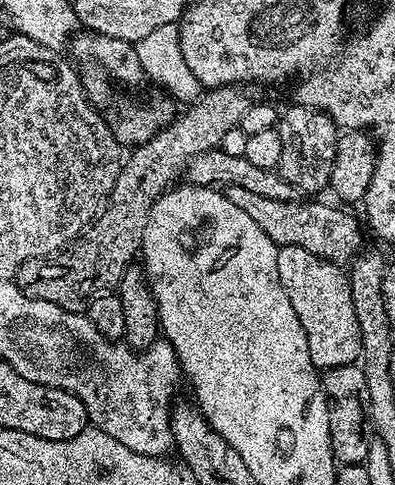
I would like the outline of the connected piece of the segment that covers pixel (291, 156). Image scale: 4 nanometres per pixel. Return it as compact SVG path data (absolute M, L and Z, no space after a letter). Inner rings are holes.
M291 104L287 110L283 109L278 115L278 125L280 132L280 164L277 171L282 175L288 184L295 186L303 195L318 196L323 189L329 187L332 176L332 160L336 156L336 144L340 128L329 118L323 110L313 110L311 106L299 106Z

